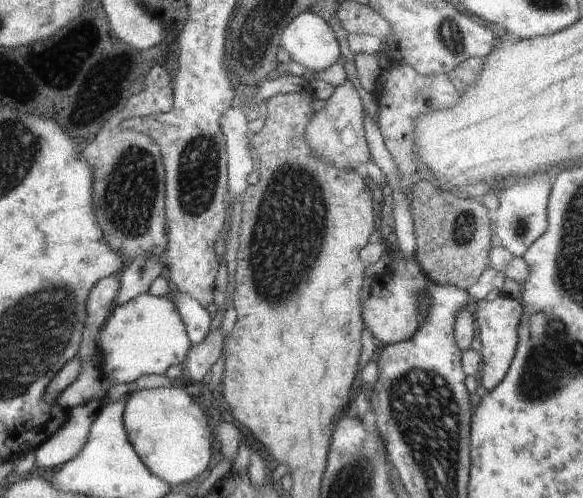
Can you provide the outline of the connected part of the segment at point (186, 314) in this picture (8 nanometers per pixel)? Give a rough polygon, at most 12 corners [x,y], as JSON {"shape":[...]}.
{"shape":[[172,298],[189,340],[199,344],[217,322],[196,300]]}

